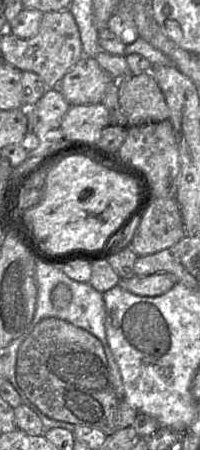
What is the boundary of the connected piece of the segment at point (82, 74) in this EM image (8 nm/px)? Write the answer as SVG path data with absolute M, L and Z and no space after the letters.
M82 57L62 78L58 89L70 106L101 103L112 80L94 57Z

